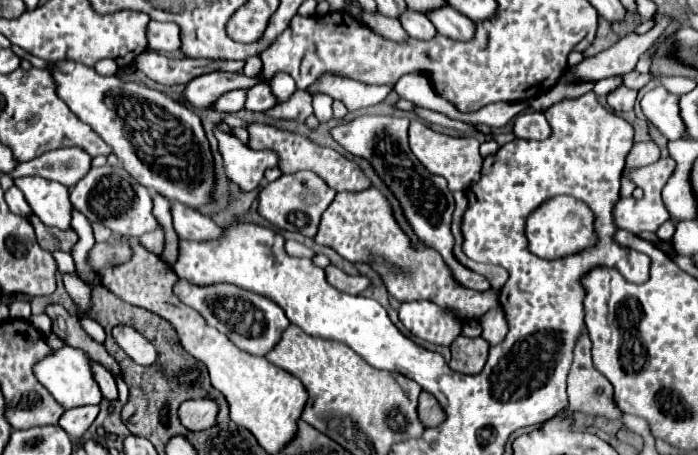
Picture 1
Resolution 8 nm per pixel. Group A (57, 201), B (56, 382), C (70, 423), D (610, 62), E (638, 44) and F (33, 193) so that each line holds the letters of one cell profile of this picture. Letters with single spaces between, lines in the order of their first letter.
A F
B
C
D E

